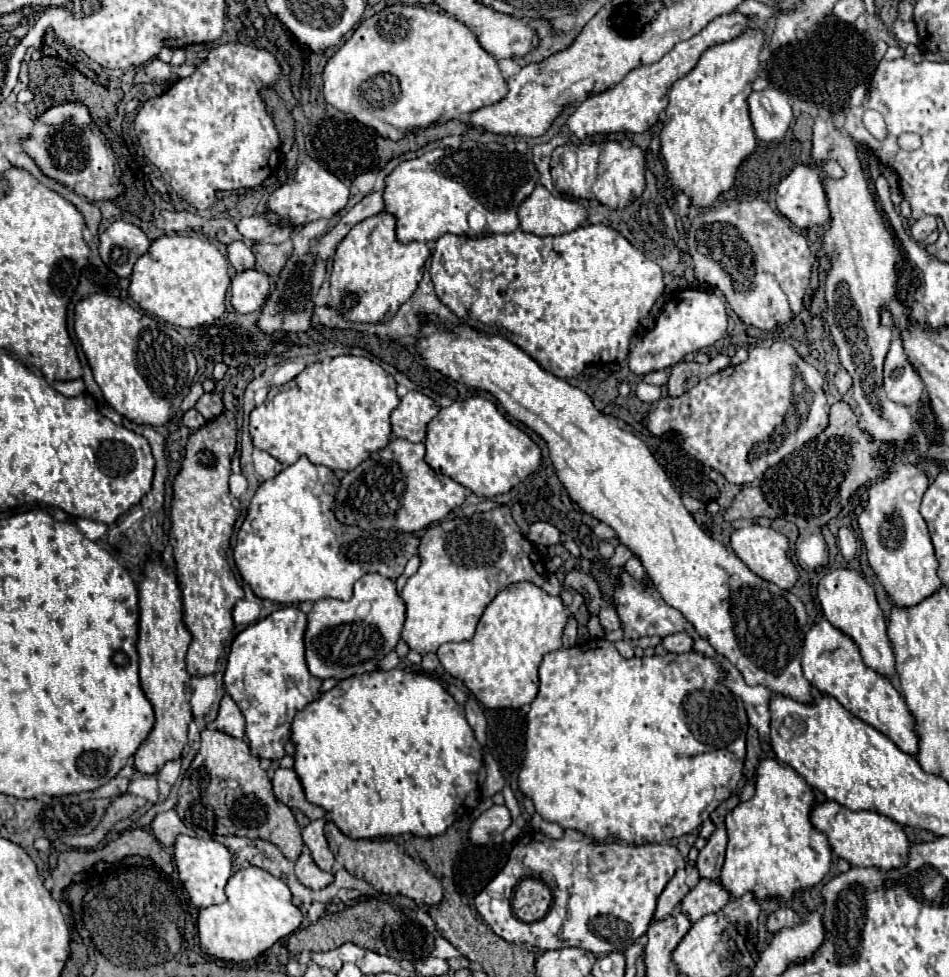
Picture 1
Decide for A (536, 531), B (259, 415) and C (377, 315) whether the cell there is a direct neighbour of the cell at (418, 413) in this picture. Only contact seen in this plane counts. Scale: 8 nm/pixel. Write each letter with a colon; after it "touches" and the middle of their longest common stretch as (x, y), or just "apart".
A: apart
B: touches (389, 417)
C: apart

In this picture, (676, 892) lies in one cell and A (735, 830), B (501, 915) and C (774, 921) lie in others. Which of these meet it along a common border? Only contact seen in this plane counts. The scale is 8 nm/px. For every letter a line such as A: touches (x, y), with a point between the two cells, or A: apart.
A: apart
B: touches (664, 888)
C: apart

